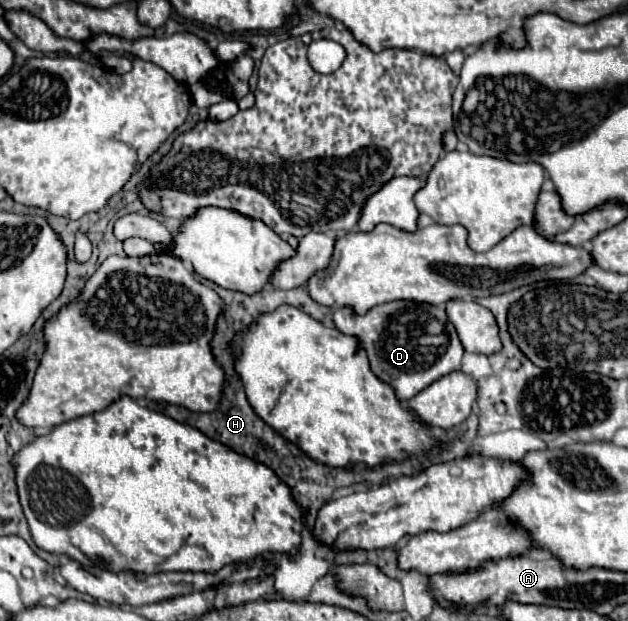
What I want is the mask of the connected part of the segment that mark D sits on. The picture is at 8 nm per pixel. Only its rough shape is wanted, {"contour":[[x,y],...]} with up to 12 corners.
{"contour":[[392,301],[334,323],[412,399],[460,369],[446,311]]}

